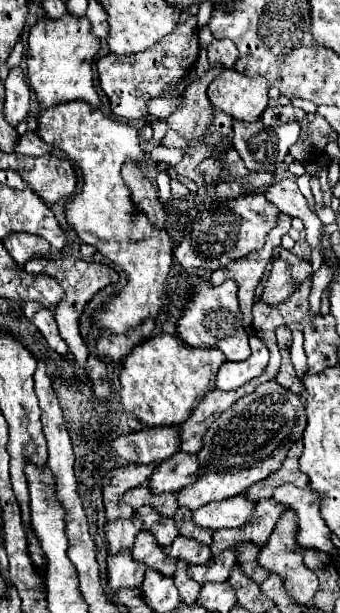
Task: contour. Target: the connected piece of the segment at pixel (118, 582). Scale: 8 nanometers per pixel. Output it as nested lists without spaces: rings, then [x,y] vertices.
[[[122,549],[116,555],[106,559],[108,563],[108,583],[112,589],[120,587],[138,587],[144,581],[144,573],[148,567],[144,563],[136,563],[130,549]]]

